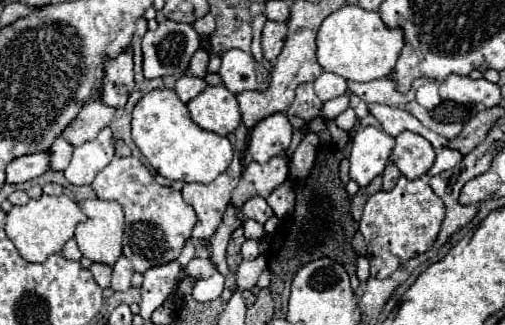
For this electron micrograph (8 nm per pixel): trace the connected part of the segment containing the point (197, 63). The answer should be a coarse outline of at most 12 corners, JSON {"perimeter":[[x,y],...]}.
{"perimeter":[[198,48],[190,62],[190,72],[198,78],[206,76],[208,52]]}

